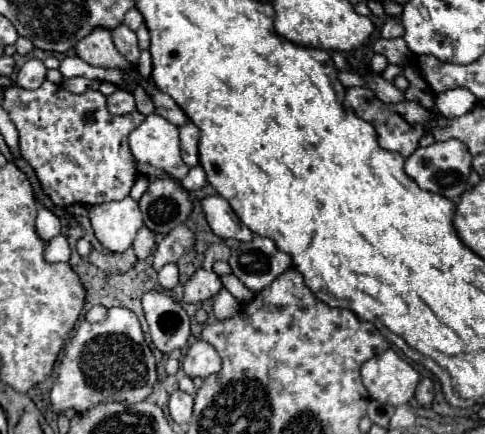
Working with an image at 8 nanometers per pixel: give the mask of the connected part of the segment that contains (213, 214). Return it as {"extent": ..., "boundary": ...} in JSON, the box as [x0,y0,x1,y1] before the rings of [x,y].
{"extent":[202,196,252,240],"boundary":[[[206,196],[202,200],[202,208],[206,214],[206,220],[210,224],[210,228],[220,236],[220,238],[236,238],[236,240],[252,240],[252,230],[246,228],[238,216],[234,214],[234,210],[230,208],[230,204],[222,198],[222,196]]]}

